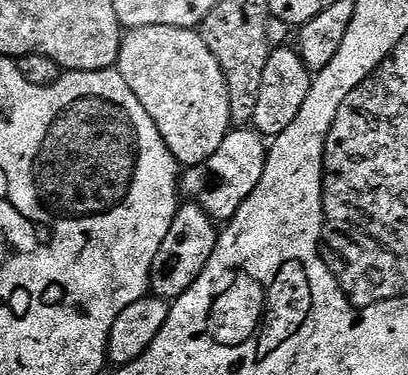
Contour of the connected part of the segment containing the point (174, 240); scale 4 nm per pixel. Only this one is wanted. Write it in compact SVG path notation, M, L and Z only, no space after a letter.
M183 203L179 207L172 226L152 262L149 291L153 295L159 296L161 300L173 302L179 300L193 286L218 245L220 232L214 227L216 227L215 221L201 203Z

